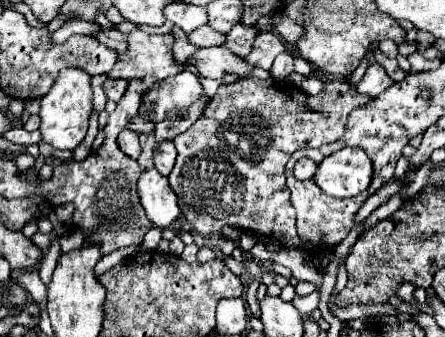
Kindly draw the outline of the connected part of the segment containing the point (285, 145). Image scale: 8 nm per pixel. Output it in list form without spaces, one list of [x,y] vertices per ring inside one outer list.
[[[243,78],[233,84],[219,86],[201,118],[183,134],[175,136],[177,162],[169,174],[169,184],[179,198],[179,208],[187,222],[203,236],[221,232],[223,226],[235,224],[251,234],[269,236],[285,248],[299,248],[295,228],[295,208],[289,202],[285,184],[285,164],[291,154],[303,146],[323,146],[335,142],[343,134],[347,114],[365,105],[371,97],[357,94],[347,80],[327,80],[317,96],[307,96],[299,86],[287,80]]]

